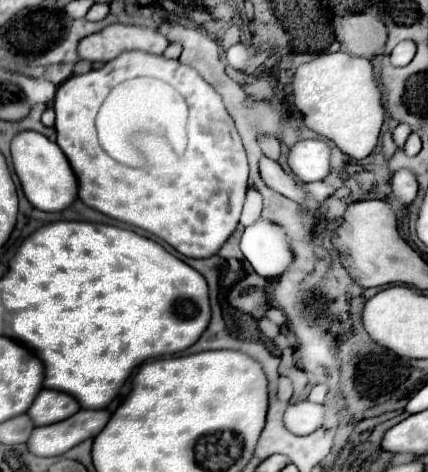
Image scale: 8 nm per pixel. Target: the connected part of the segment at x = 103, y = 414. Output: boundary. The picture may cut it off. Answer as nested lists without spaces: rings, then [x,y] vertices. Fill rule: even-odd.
[[[80,410],[58,424],[34,428],[28,438],[28,450],[34,456],[62,456],[84,440],[96,438],[108,420],[108,410]]]

